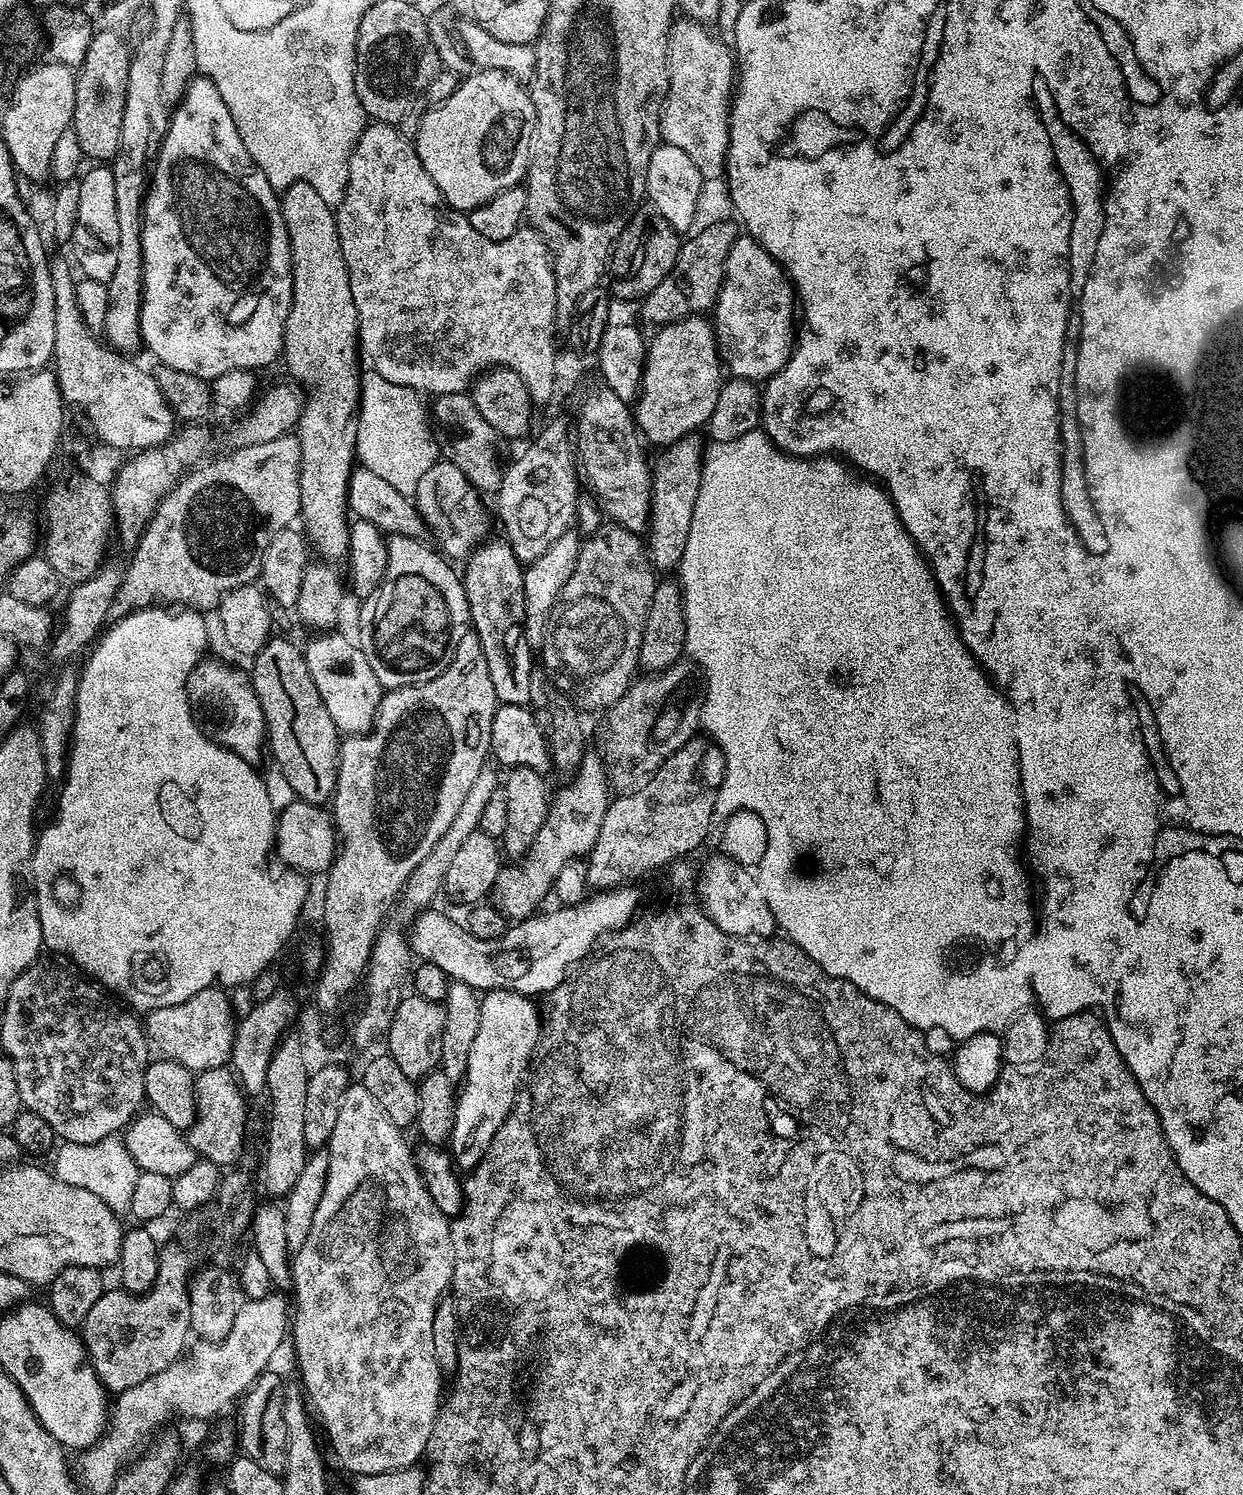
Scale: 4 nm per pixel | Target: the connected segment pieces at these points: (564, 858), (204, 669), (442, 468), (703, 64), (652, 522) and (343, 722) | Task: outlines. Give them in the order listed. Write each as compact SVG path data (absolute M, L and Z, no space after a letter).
M584 755L570 779L572 781L557 796L555 793L548 806L546 822L542 822L542 830L538 830L534 842L522 859L513 863L516 864L513 868L501 867L494 892L500 895L498 907L509 921L527 920L533 915L541 907L539 904L555 889L562 866L587 857L594 842L598 842L598 830L602 830L602 818L606 818L610 803L610 781L603 759L599 755Z
M211 658L201 660L188 676L188 699L212 719L212 725L207 725L206 731L216 743L238 754L248 764L259 765L260 755L266 752L264 711L258 702L252 677L245 669L243 672Z
M443 458L437 459L436 464L430 466L430 470L426 470L418 481L418 490L414 494L416 509L420 511L427 531L432 531L435 547L449 561L463 561L471 556L472 549L489 535L488 520L483 516L484 504L480 499L481 493L472 487L466 474Z
M680 18L668 35L668 96L660 114L660 138L670 146L678 146L705 181L725 175L728 143L732 129L732 97L734 95L734 52L712 33L707 24Z
M699 435L684 436L678 442L667 445L656 464L656 473L650 476L652 510L646 525L646 547L652 567L668 574L679 569L680 559L686 550L686 538L690 538L690 518L694 518L694 502L698 502L698 486L704 469L706 444Z
M322 632L305 645L307 669L337 732L358 736L369 732L384 695L384 687L367 661L365 652L339 632Z

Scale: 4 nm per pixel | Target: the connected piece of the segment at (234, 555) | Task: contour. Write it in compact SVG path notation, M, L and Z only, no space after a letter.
M285 434L279 436L278 438L274 438L272 442L258 442L258 446L246 446L245 448L232 448L229 451L229 456L224 456L221 460L212 460L209 459L207 462L201 463L199 466L193 467L191 471L187 473L183 478L176 481L176 485L172 487L166 495L160 499L160 505L156 507L156 513L148 519L148 525L144 528L143 534L140 536L140 541L136 543L136 547L131 551L130 556L132 556L132 561L129 564L126 564L124 568L124 577L122 578L122 586L118 586L116 588L116 593L114 594L114 602L110 606L110 610L108 611L109 617L113 621L121 620L123 616L129 616L130 613L136 611L138 608L150 608L153 606L183 606L188 610L205 610L204 608L212 608L215 609L217 605L219 605L222 597L227 594L230 590L234 590L238 586L242 586L243 584L251 584L253 581L257 579L260 575L260 563L262 562L262 558L264 557L264 551L266 550L266 546L270 546L270 542L273 538L276 537L277 534L283 528L293 527L297 523L299 514L300 514L300 441L296 439L295 435Z

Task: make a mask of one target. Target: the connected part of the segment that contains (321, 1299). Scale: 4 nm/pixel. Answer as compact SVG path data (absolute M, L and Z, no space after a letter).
M349 1083L346 1094L342 1094L342 1102L338 1105L338 1122L334 1125L334 1134L330 1134L326 1145L330 1158L326 1190L322 1190L322 1202L318 1202L318 1210L314 1210L314 1226L310 1226L306 1242L302 1242L302 1246L291 1257L290 1292L296 1295L296 1304L294 1300L290 1337L296 1347L298 1380L319 1427L321 1424L325 1434L328 1435L328 1444L332 1447L337 1462L346 1471L353 1472L352 1476L356 1478L419 1465L428 1451L436 1415L440 1413L442 1403L442 1388L440 1392L442 1373L434 1354L433 1323L436 1307L449 1291L454 1274L454 1246L450 1242L452 1226L449 1217L444 1216L442 1210L438 1210L438 1206L434 1206L434 1198L430 1198L416 1169L413 1145L411 1143L408 1145L408 1140L404 1136L407 1135L401 1128L394 1126L394 1122L390 1122L386 1110L382 1110L382 1106L370 1095L370 1090L366 1090L364 1083Z

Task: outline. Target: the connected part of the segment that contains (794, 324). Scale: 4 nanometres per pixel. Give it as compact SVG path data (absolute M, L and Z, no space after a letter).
M737 235L724 263L724 284L714 305L716 343L733 377L767 382L792 356L798 335L798 297L788 273L755 238Z

